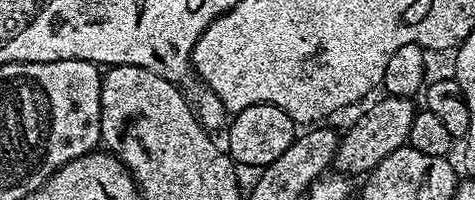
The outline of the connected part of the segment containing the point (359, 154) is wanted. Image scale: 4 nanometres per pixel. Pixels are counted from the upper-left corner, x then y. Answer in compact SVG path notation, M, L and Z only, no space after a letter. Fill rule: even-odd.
M384 95L368 112L363 112L339 138L339 154L335 157L334 167L348 177L362 177L373 171L381 158L389 158L393 150L404 147L409 138L409 130L413 126L413 118L417 111L416 101L405 96Z

